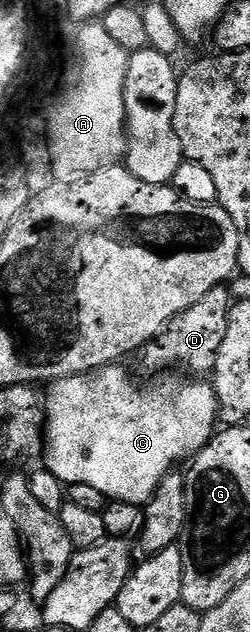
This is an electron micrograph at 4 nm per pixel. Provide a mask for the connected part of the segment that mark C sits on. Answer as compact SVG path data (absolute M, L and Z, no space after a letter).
M109 365L87 375L71 375L69 379L55 380L47 391L44 421L46 446L42 459L48 462L49 473L61 479L64 485L90 485L108 501L148 504L161 483L171 476L168 474L172 466L183 459L191 460L209 443L220 419L220 402L211 382L184 383L169 399L148 399L147 393L128 376L124 365Z

